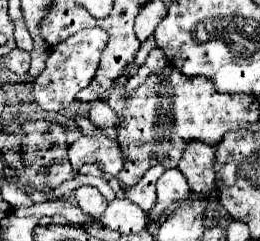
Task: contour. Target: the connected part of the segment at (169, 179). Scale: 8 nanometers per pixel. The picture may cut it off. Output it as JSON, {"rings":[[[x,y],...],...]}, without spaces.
{"rings":[[[165,169],[165,173],[157,179],[157,203],[151,211],[147,211],[149,219],[157,219],[171,205],[185,201],[191,197],[191,189],[187,185],[185,175],[179,169]]]}

